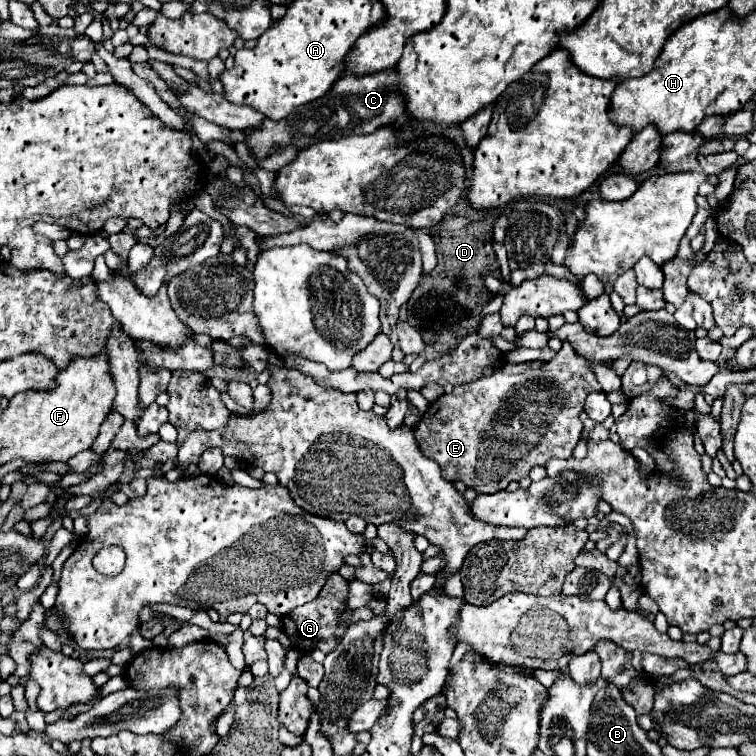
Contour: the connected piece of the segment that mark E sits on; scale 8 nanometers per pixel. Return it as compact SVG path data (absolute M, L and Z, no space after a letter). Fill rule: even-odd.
M563 342L557 356L553 360L549 360L549 362L539 360L539 362L525 362L525 364L503 364L491 376L483 376L483 378L479 378L475 382L465 382L465 384L455 386L451 394L443 394L435 402L431 402L429 410L421 416L421 420L419 420L419 424L415 426L413 432L415 432L415 440L417 440L423 456L435 460L441 466L441 472L443 472L445 480L449 480L449 482L461 480L467 488L473 488L477 494L499 492L499 490L505 490L511 480L521 480L521 478L529 476L529 472L531 472L531 468L535 464L545 466L545 462L551 460L551 458L569 458L571 456L571 452L575 450L577 442L581 440L581 432L583 432L583 422L579 420L579 416L583 412L583 402L585 402L587 394L599 392L599 390L601 390L601 384L595 380L595 374L589 370L587 360L579 358L579 354L575 354L575 350L573 350L573 346L569 342Z

